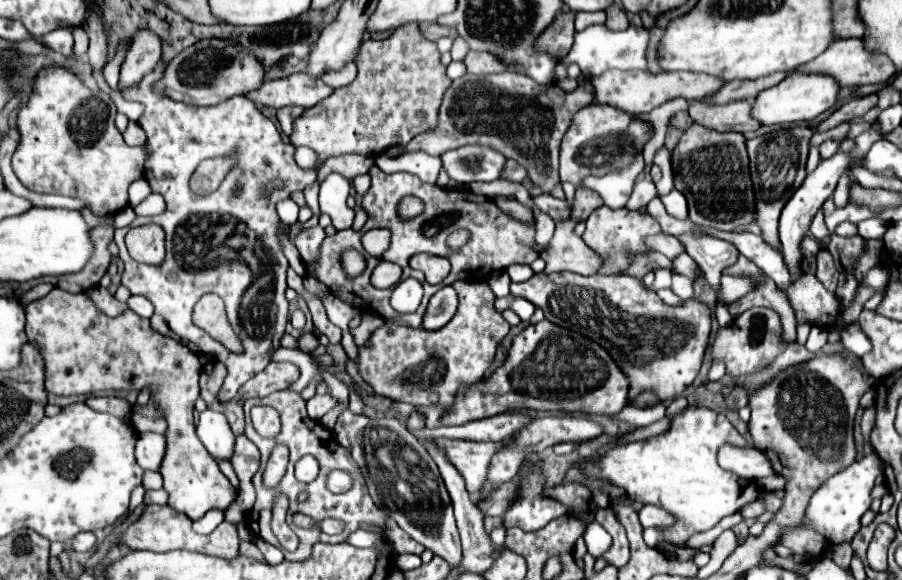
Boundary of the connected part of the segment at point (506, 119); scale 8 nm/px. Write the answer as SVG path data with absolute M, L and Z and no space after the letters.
M516 72L488 76L464 74L446 90L436 128L418 134L410 146L406 146L406 152L426 150L432 156L440 156L446 150L464 144L488 144L498 152L504 152L504 156L518 160L528 170L528 178L548 194L558 184L560 140L568 130L572 116L592 102L594 90L590 84L588 88L582 84L572 92L564 92L556 84L540 88L540 84Z

